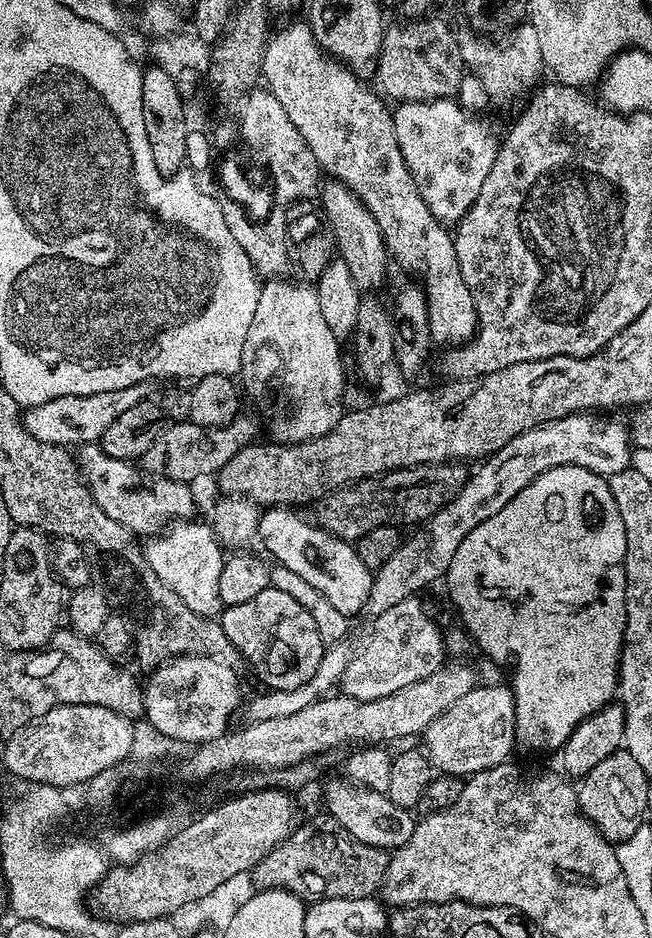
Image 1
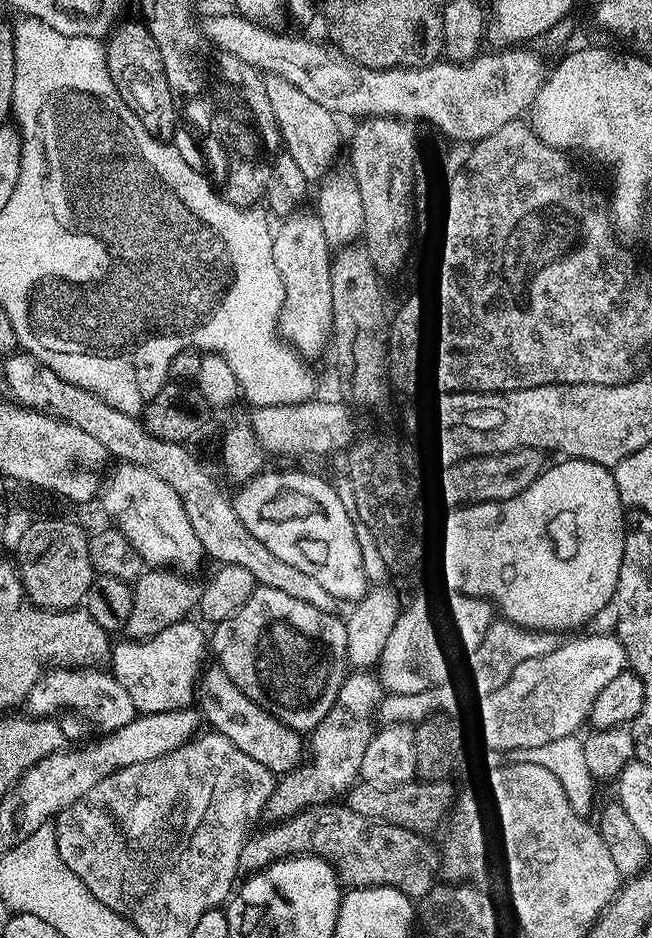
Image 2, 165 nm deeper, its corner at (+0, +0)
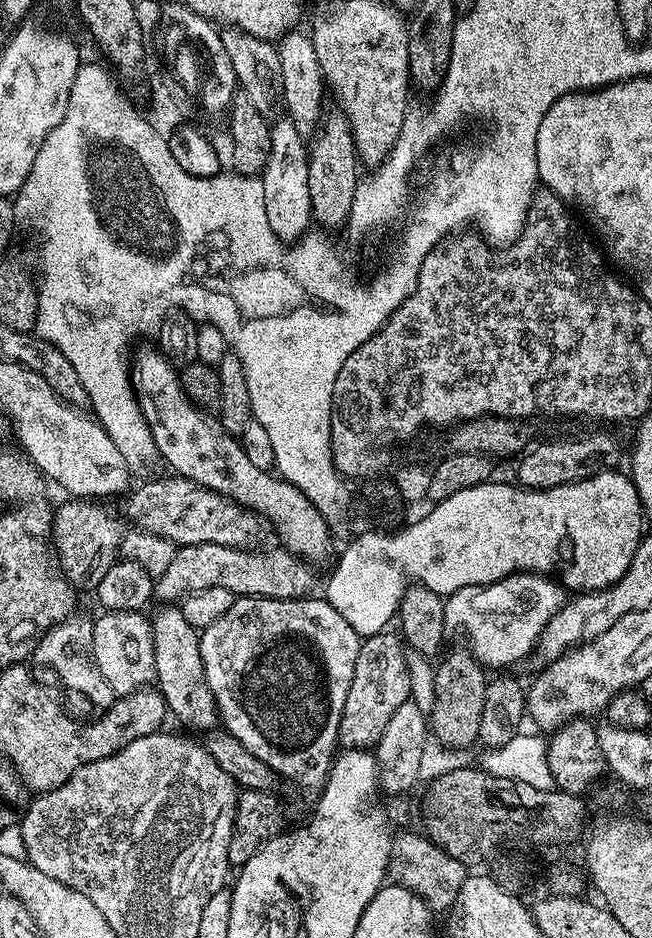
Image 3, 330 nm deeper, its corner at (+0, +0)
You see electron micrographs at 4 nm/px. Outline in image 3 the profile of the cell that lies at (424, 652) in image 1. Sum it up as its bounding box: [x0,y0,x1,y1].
[445,572,566,669]

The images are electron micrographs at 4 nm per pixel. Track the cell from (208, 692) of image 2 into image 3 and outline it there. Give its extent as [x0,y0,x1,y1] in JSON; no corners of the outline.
[152,606,218,730]

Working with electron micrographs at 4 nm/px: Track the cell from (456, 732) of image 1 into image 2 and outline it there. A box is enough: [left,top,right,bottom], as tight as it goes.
[479,634,628,754]

